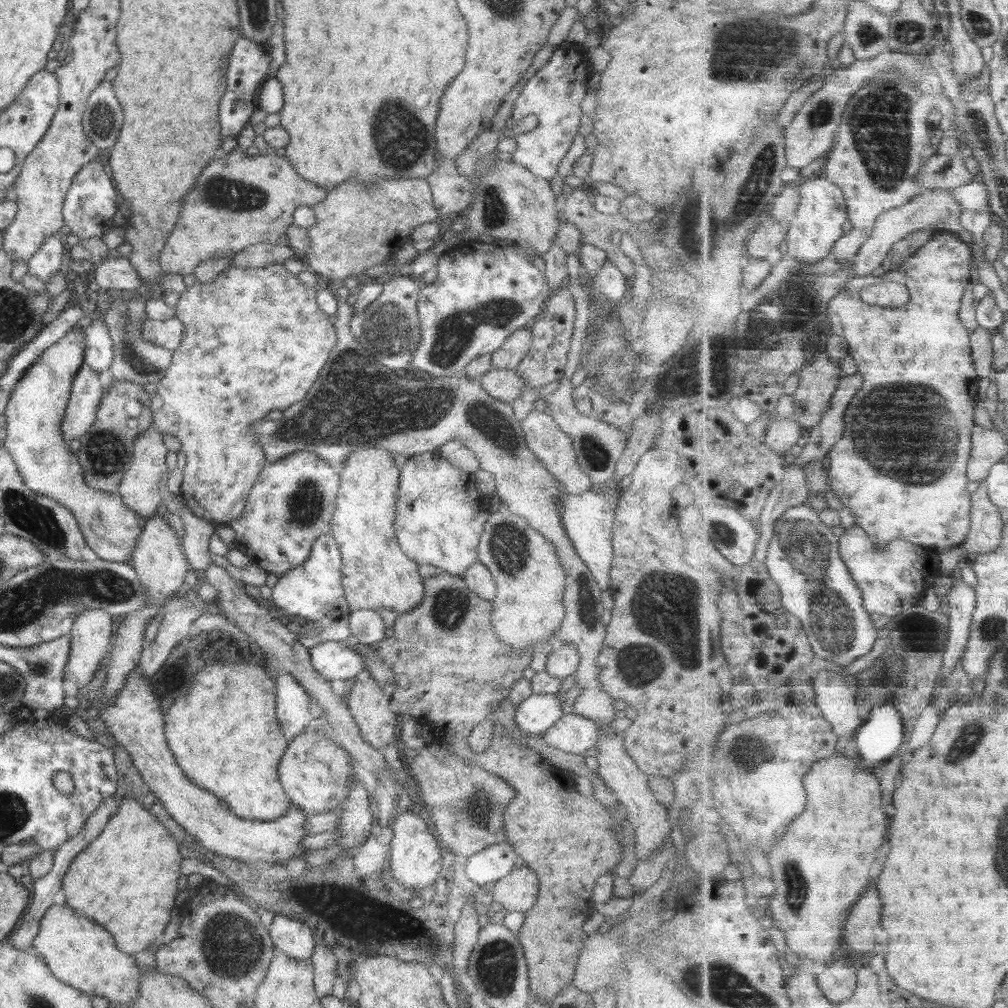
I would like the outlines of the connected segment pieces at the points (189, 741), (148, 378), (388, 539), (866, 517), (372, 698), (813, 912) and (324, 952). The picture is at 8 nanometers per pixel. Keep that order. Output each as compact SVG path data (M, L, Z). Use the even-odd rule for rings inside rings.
M214 662L194 674L190 692L178 698L163 717L164 734L192 784L214 793L242 820L270 822L292 805L279 781L278 763L288 742L276 716L277 687L262 662L232 664Z
M113 292L110 304L107 305L108 308L101 310L99 314L100 318L105 322L114 344L114 358L109 366L109 370L113 374L112 383L123 380L139 385L144 385L148 382L157 383L166 374L168 366L171 365L173 353L140 338L145 319L131 319L128 307L118 297L120 297L120 294L116 295Z
M368 448L368 450L350 452L348 456L350 458L346 460L340 472L340 490L335 498L336 510L332 518L332 536L340 546L342 564L344 564L342 584L346 590L345 600L350 612L358 610L382 612L386 609L395 612L398 616L406 614L422 604L425 594L424 580L419 575L418 564L400 550L392 528L396 518L396 490L398 490L400 471L394 464L394 458L390 456L390 452L386 452L386 449Z
M946 230L936 235L928 244L925 244L899 270L887 272L882 276L856 276L851 280L849 286L837 296L838 300L835 298L829 306L828 318L831 321L835 334L843 336L851 344L851 356L858 362L860 372L866 378L864 388L860 390L860 394L854 398L852 404L848 407L845 416L847 431L844 438L829 452L831 462L829 469L831 489L846 507L851 508L851 511L857 518L857 524L865 528L870 534L870 537L874 538L874 543L876 543L878 549L882 549L882 547L886 547L898 540L906 540L922 547L934 548L939 553L944 553L965 543L968 534L971 534L971 528L973 527L973 493L968 491L968 484L972 482L969 479L969 462L973 458L973 430L977 426L976 422L974 422L974 412L976 412L976 406L978 406L980 400L978 388L980 388L981 376L978 374L975 360L972 358L971 332L966 330L966 326L960 320L960 308L962 308L962 298L964 298L964 294L966 294L966 290L968 290L968 286L972 282L973 260L975 260L975 256L973 255L971 245L963 242L956 231ZM884 280L900 280L900 283L905 284L910 290L910 304L900 306L900 308L884 308L884 306L874 306L874 304L868 304L868 302L860 299L860 290L862 288L868 288L872 284L882 284Z
M371 677L366 678L364 682L356 681L349 693L349 712L359 727L361 737L382 752L388 743L396 740L398 715L388 709L389 701L390 699Z
M844 754L818 762L806 778L806 788L810 792L808 810L790 824L784 838L774 846L776 854L770 854L774 880L778 884L772 912L780 926L788 930L788 944L794 952L802 958L828 960L840 948L844 924L848 922L852 906L862 898L870 884L870 872L876 862L874 852L884 844L888 832L888 814L882 806L884 794L880 780L872 770L862 768L858 760Z
M315 944L310 961L313 966L313 981L317 995L319 998L324 995L332 995L332 986L338 977L336 974L337 959L334 953L330 947Z

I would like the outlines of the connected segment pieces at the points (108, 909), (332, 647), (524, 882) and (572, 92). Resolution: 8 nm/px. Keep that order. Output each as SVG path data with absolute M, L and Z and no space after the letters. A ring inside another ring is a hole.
M126 797L106 823L103 831L81 850L70 864L62 879L65 903L79 915L96 921L113 937L117 947L134 956L158 942L170 920L170 912L178 893L181 859L184 850L175 841L170 831L139 800Z
M325 641L309 648L314 669L329 680L350 680L366 670L363 658L342 642Z
M526 864L515 867L490 887L494 907L525 913L534 906L539 893L537 874Z
M558 48L552 54L550 61L538 70L524 86L522 94L518 96L516 104L513 108L512 120L514 123L520 122L524 117L534 116L538 120L538 126L531 132L516 135L517 149L511 154L511 160L525 166L536 176L550 181L557 174L558 164L562 162L562 158L566 157L566 153L574 140L579 134L581 126L581 118L583 116L582 101L586 97L586 91L583 83L586 83L587 69L591 67L588 62L588 56L570 56L566 50Z

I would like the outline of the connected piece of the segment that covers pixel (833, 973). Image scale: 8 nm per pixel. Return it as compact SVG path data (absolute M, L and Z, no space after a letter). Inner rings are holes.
M840 960L817 980L820 980L825 995L835 1004L840 1004L850 1000L858 990L859 970L850 960Z

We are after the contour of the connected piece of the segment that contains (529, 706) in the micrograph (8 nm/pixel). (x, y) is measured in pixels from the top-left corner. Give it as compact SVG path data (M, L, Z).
M532 693L514 707L517 728L531 736L543 734L564 715L560 699L556 693Z

